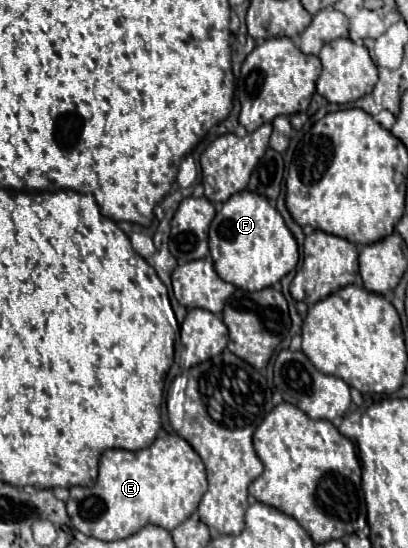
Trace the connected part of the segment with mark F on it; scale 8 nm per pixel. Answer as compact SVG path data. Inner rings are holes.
M243 190L223 202L209 228L209 252L213 266L225 282L243 290L263 290L279 282L297 266L299 250L293 234L283 222L283 216L265 196Z

